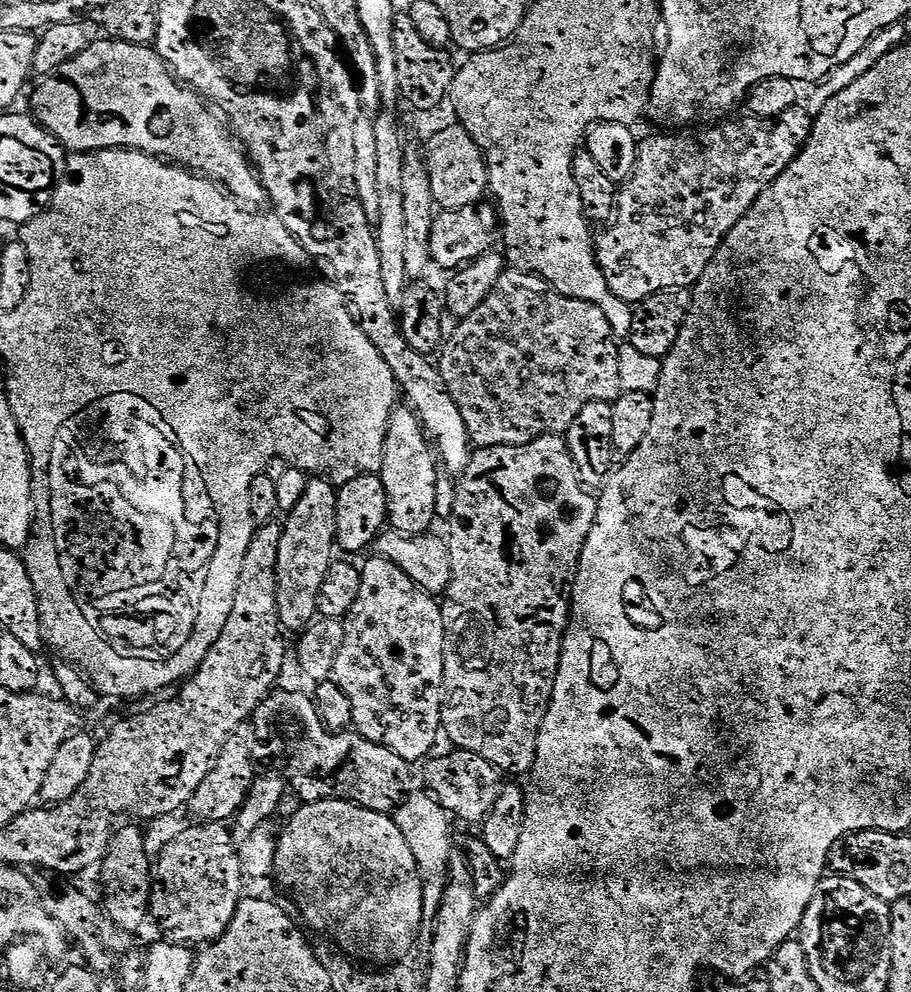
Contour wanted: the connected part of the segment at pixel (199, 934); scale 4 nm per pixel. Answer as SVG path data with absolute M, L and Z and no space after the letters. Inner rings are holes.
M202 823L200 830L188 834L178 831L176 837L160 852L160 860L154 864L154 884L149 904L151 917L160 924L163 943L183 948L198 948L215 942L224 935L234 918L236 908L245 895L246 881L236 845L232 843L232 833L223 823Z

